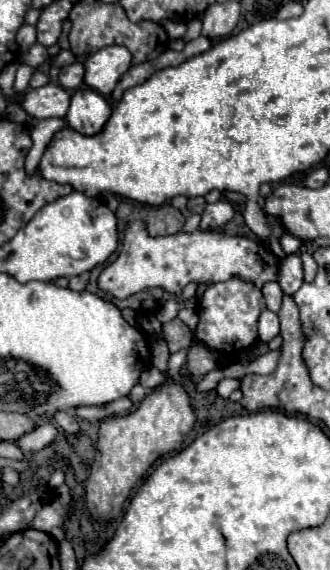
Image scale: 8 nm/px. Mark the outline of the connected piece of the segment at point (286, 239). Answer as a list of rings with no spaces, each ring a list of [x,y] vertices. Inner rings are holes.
[[[284,233],[284,237],[280,237],[280,245],[282,245],[284,253],[296,253],[300,249],[302,241],[296,239],[296,237],[292,237],[292,235],[288,235],[288,233]]]

